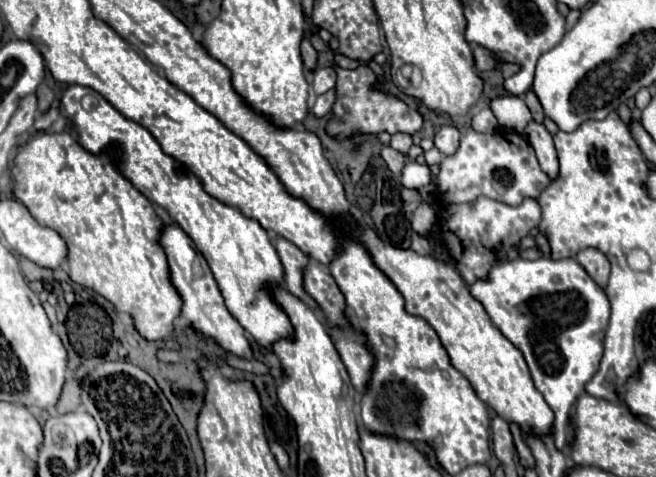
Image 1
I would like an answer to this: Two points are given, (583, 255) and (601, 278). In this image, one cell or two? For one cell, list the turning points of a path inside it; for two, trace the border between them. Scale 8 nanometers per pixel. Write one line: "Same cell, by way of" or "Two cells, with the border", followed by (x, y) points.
Same cell, by way of (601, 266)

